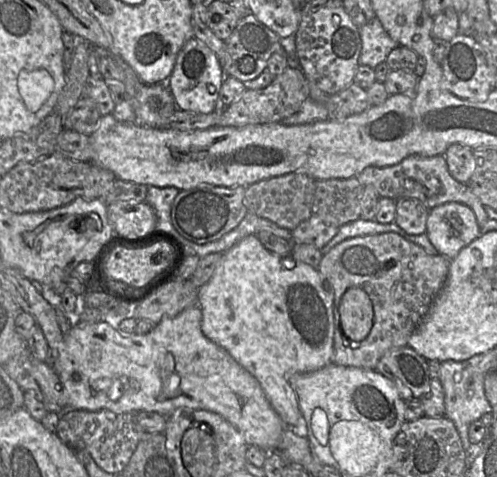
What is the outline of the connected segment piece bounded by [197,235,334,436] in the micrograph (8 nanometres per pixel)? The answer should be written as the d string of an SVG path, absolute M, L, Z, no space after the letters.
M249 235L240 240L229 250L222 253L222 257L217 264L212 277L207 283L198 289L197 305L200 307L202 312L201 330L203 334L206 336L206 338L226 350L239 365L241 365L258 380L272 408L281 418L283 423L288 428L292 429L297 435L308 436L308 429L299 408L296 391L294 389L294 377L301 373L319 370L333 363L334 291L331 284L330 290L326 290L323 287L323 279L324 276L319 273L318 268L314 268L296 259L292 253L285 257L280 257L279 255L271 253L262 245L256 235Z

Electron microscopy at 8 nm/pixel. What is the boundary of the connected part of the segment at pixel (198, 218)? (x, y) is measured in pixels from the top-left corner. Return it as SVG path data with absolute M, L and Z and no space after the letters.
M199 185L189 190L181 190L171 208L173 227L182 237L197 244L220 239L236 228L248 213L244 203L245 188Z

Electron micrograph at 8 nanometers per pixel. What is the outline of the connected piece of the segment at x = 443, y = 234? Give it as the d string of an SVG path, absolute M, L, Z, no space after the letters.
M448 202L430 209L426 234L440 255L452 260L481 235L480 229L469 206Z

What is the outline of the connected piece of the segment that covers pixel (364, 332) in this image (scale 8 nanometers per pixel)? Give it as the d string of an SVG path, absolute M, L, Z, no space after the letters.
M359 287L347 289L339 312L341 327L350 340L361 342L369 335L374 324L374 308L366 291Z

